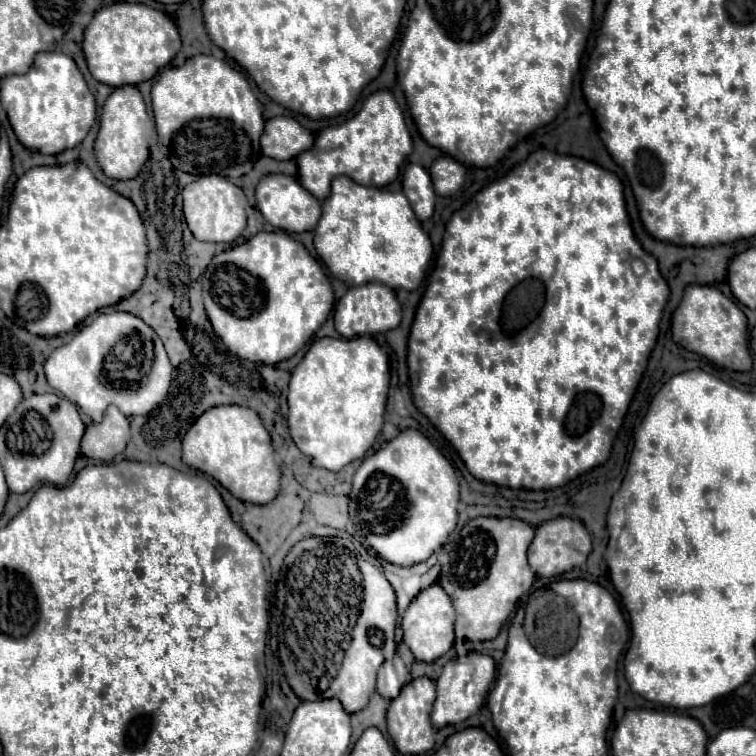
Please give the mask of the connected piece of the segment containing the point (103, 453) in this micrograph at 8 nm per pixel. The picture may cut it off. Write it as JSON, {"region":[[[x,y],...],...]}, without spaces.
{"region":[[[109,407],[101,423],[93,423],[85,429],[81,439],[81,453],[91,459],[111,461],[123,453],[129,439],[129,419],[117,409]]]}

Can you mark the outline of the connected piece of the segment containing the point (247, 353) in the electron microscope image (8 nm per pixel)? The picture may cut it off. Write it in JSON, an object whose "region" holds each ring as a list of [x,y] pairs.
{"region":[[[259,231],[243,245],[215,255],[201,279],[201,285],[207,317],[213,325],[213,331],[221,337],[221,341],[225,341],[227,349],[241,359],[267,365],[291,359],[297,351],[301,351],[313,333],[325,323],[335,303],[329,277],[321,265],[309,255],[303,243],[291,239],[283,231]]]}

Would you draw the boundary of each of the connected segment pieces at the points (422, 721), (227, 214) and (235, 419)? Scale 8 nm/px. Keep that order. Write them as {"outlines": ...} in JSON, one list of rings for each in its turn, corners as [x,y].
{"outlines":[[[[419,677],[409,681],[397,699],[391,701],[389,713],[387,713],[387,729],[393,737],[395,747],[403,755],[419,755],[429,749],[433,749],[433,725],[429,721],[429,713],[435,701],[435,683],[429,677]]],[[[203,175],[197,181],[189,183],[183,191],[183,213],[185,221],[197,241],[211,241],[211,243],[231,243],[235,241],[245,225],[247,225],[247,215],[245,215],[245,205],[247,199],[243,191],[229,183],[221,175]]],[[[221,405],[203,413],[183,437],[183,461],[211,475],[233,497],[249,503],[269,503],[279,493],[281,471],[275,463],[271,437],[257,413],[239,405]]]]}

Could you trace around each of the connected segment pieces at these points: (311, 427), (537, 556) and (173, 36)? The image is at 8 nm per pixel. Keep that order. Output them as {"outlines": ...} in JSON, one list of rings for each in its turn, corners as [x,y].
{"outlines":[[[[329,337],[317,339],[305,353],[303,361],[291,373],[287,395],[289,435],[297,445],[297,449],[311,459],[313,467],[323,467],[327,471],[341,471],[351,461],[363,457],[367,449],[375,443],[383,427],[387,391],[389,391],[389,363],[385,353],[373,339],[369,337],[357,337],[351,341]]],[[[557,517],[553,521],[545,521],[535,529],[535,539],[533,545],[529,547],[529,565],[539,577],[555,577],[565,571],[571,571],[577,565],[583,565],[589,553],[591,553],[591,537],[585,525],[579,519]]],[[[115,3],[95,13],[85,29],[83,53],[91,75],[111,87],[137,85],[151,79],[181,51],[177,27],[167,15],[137,3]]]]}

